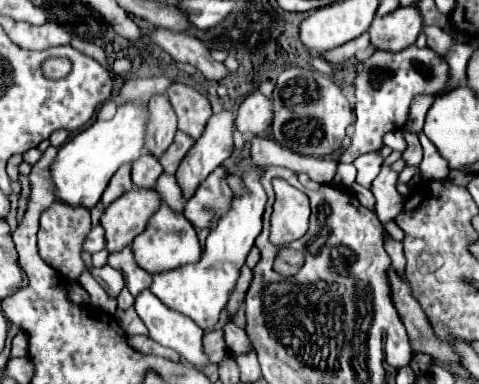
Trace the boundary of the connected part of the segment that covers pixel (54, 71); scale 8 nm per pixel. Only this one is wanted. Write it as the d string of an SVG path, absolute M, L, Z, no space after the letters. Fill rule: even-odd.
M49 59L43 65L43 73L49 79L61 79L69 73L69 61L67 59Z

